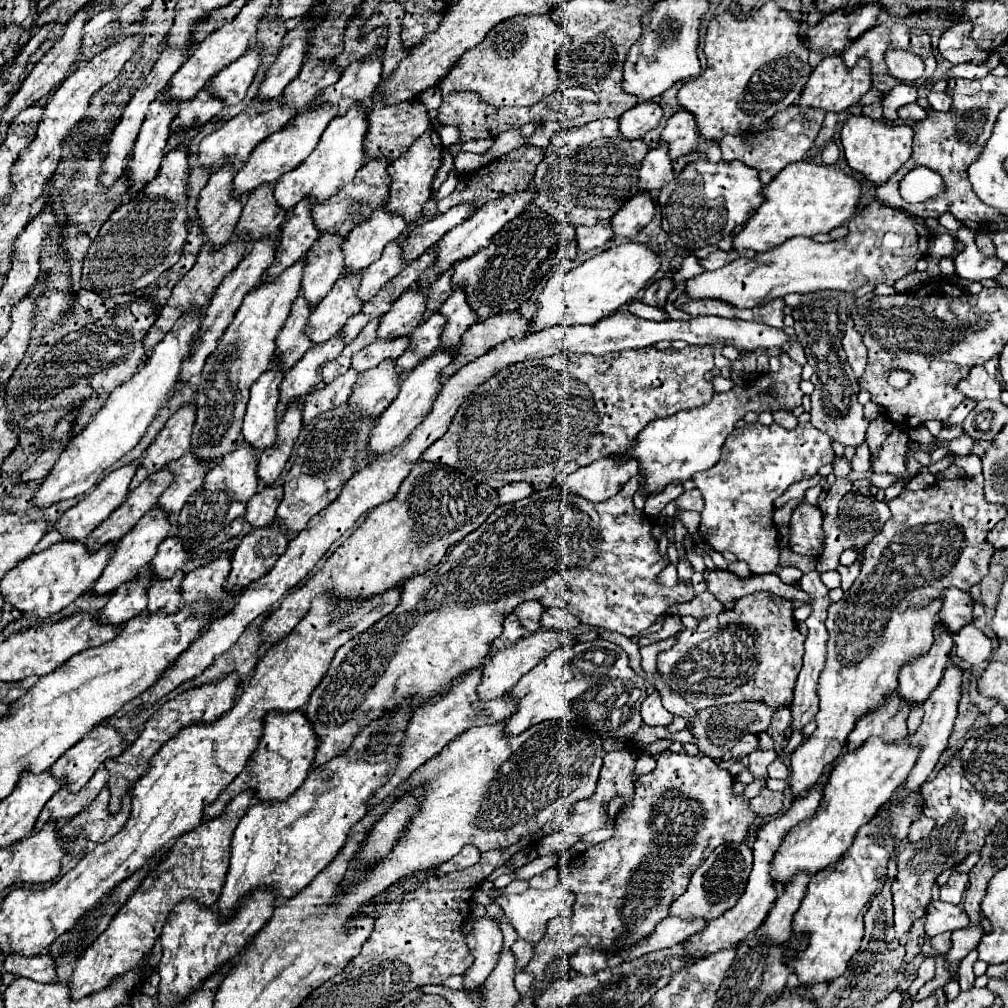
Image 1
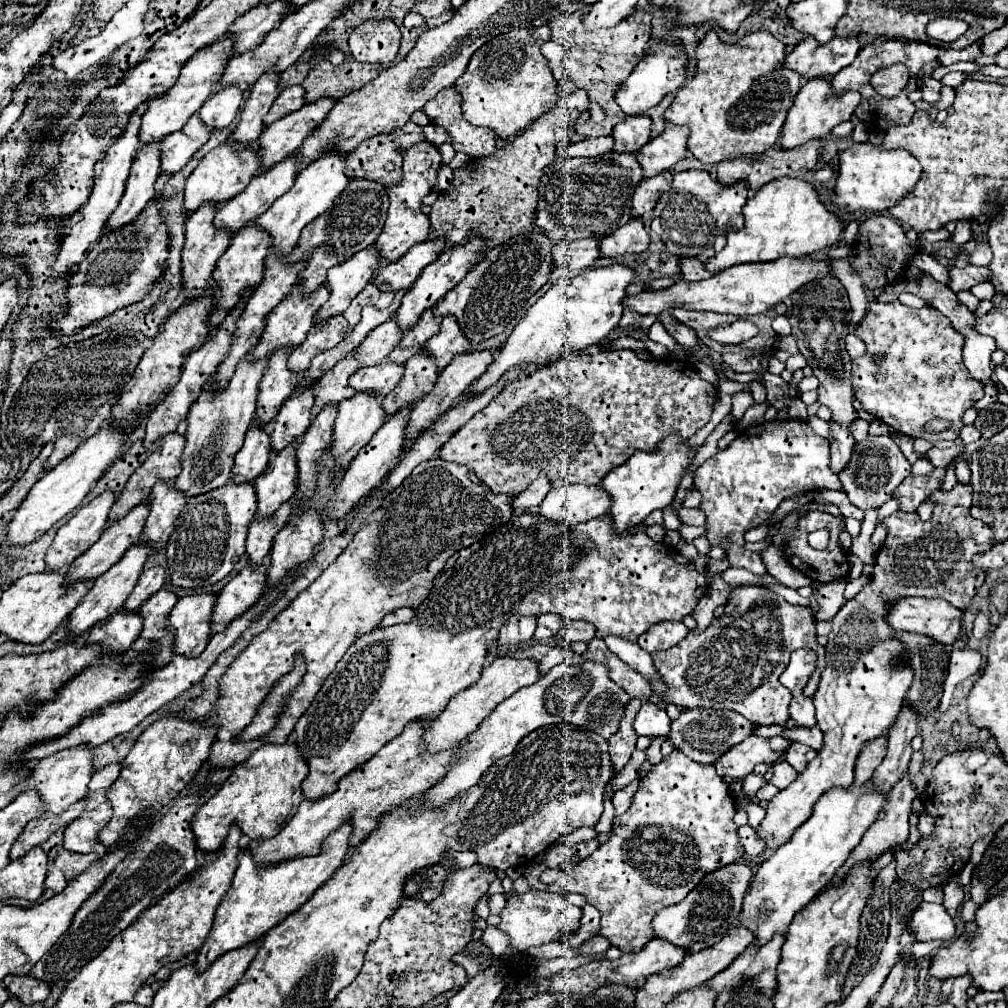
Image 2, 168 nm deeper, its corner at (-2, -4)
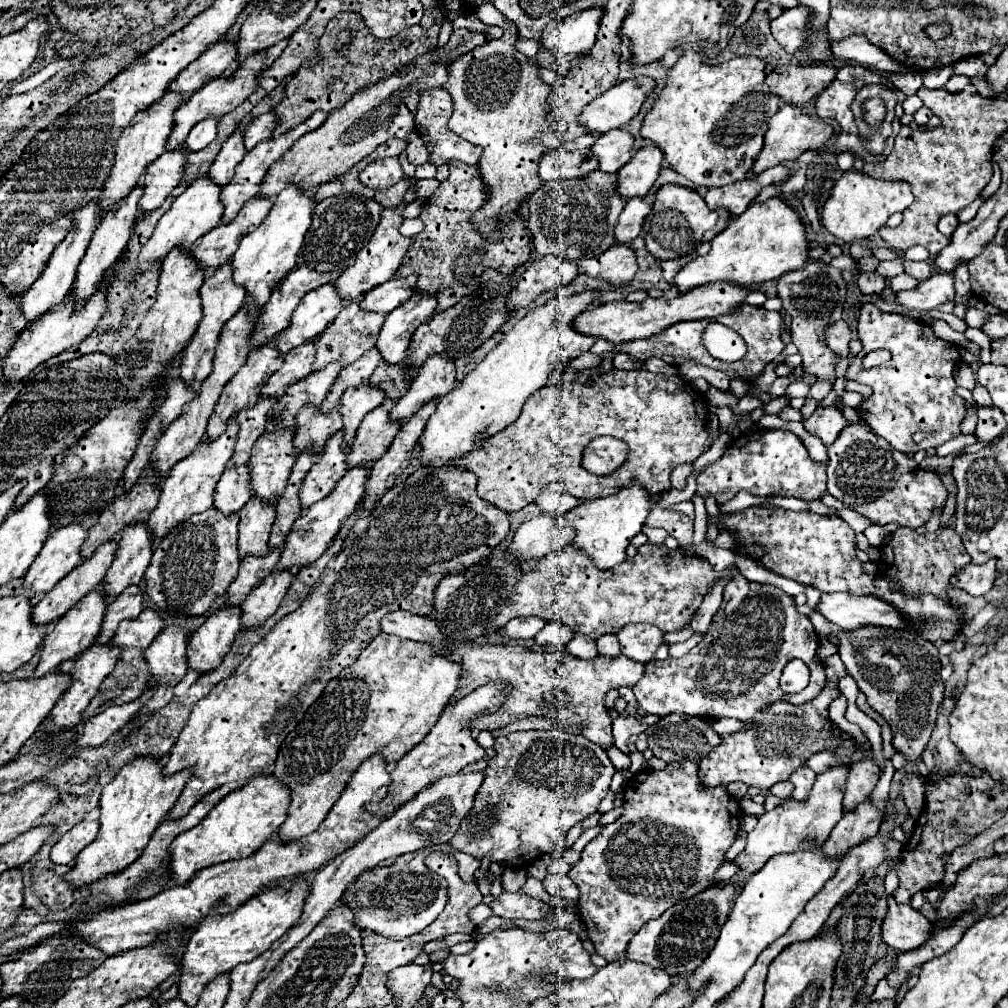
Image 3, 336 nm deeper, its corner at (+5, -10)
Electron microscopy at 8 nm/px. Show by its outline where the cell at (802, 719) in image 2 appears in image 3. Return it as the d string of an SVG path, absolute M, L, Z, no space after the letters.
M826 680L826 688L822 688L820 694L810 702L794 706L790 702L778 700L776 704L770 704L768 708L764 708L764 712L758 712L754 718L744 722L744 732L720 736L722 742L700 760L700 780L710 788L726 786L730 782L770 788L776 782L790 780L792 772L804 766L812 754L834 750L836 746L840 746L840 740L848 736L842 730L836 734L836 726L832 726L828 718L828 706L838 696L838 682Z

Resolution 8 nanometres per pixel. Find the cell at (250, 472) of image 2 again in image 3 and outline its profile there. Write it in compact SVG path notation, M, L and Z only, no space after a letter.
M240 466L240 468L224 470L214 492L216 510L220 510L224 516L236 514L250 498L252 498L252 490L248 482L248 468Z

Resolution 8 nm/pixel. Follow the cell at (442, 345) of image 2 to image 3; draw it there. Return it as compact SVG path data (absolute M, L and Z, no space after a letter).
M430 356L424 366L420 368L420 374L416 380L412 380L408 392L394 404L392 408L392 420L406 420L408 416L414 416L428 400L440 398L456 388L456 368L454 362L436 356Z

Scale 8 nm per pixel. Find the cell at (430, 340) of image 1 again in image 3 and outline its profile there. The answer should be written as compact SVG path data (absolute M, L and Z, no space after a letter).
M386 398L384 404L376 410L372 410L360 424L358 434L354 442L350 444L346 466L350 468L372 468L376 460L386 452L386 448L392 444L394 436L400 430L398 422L390 422L388 414L394 406L394 400Z

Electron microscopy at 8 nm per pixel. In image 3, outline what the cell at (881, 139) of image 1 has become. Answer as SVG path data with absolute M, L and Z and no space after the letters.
M850 170L834 182L832 194L822 206L820 222L832 236L840 238L846 244L852 244L854 240L870 238L886 224L886 220L894 212L904 212L912 202L914 202L914 196L906 182L874 180L862 172Z

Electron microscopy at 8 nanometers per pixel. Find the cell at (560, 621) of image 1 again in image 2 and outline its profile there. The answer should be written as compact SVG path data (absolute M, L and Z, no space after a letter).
M565 620L561 636L569 642L589 642L595 636L595 626L583 620Z

